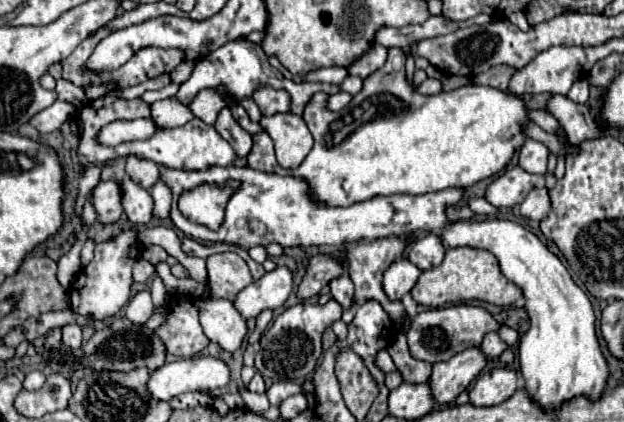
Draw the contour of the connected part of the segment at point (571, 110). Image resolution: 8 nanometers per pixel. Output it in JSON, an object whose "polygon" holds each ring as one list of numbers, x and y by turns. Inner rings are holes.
{"polygon":[[552,95,548,101,548,111,560,121,570,143,602,137,608,133,598,127,586,105,570,101,566,95]]}

